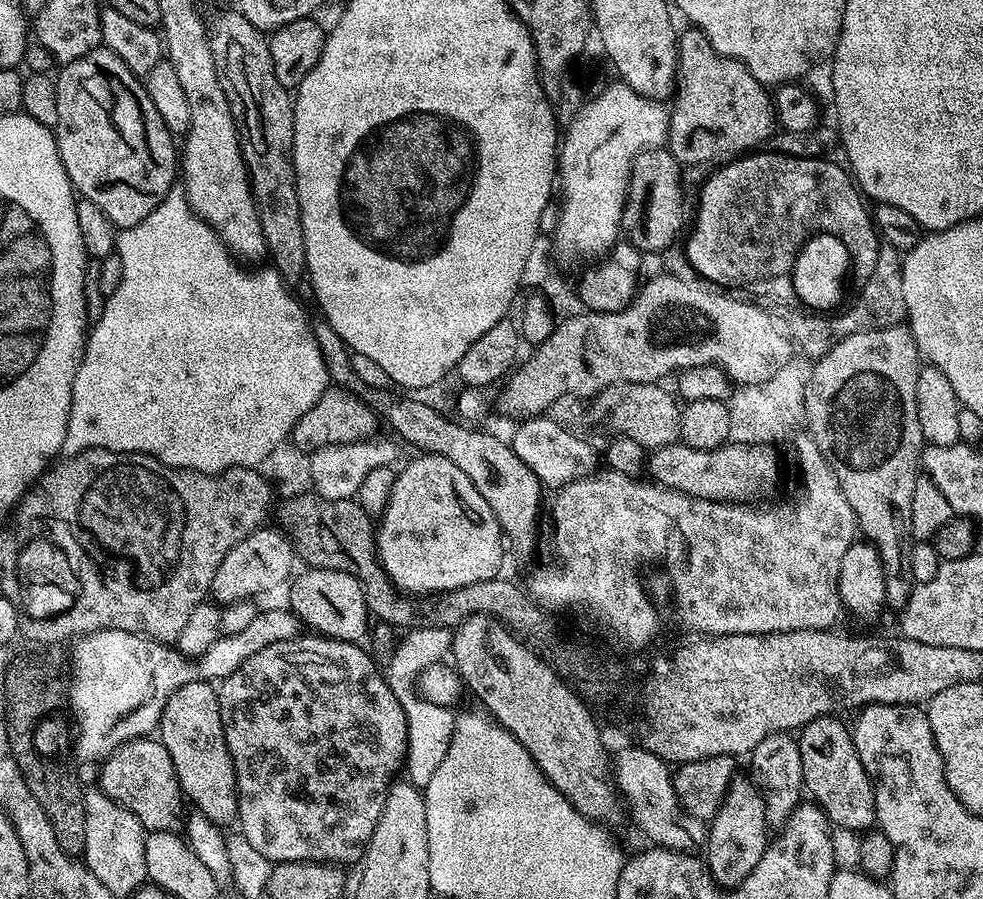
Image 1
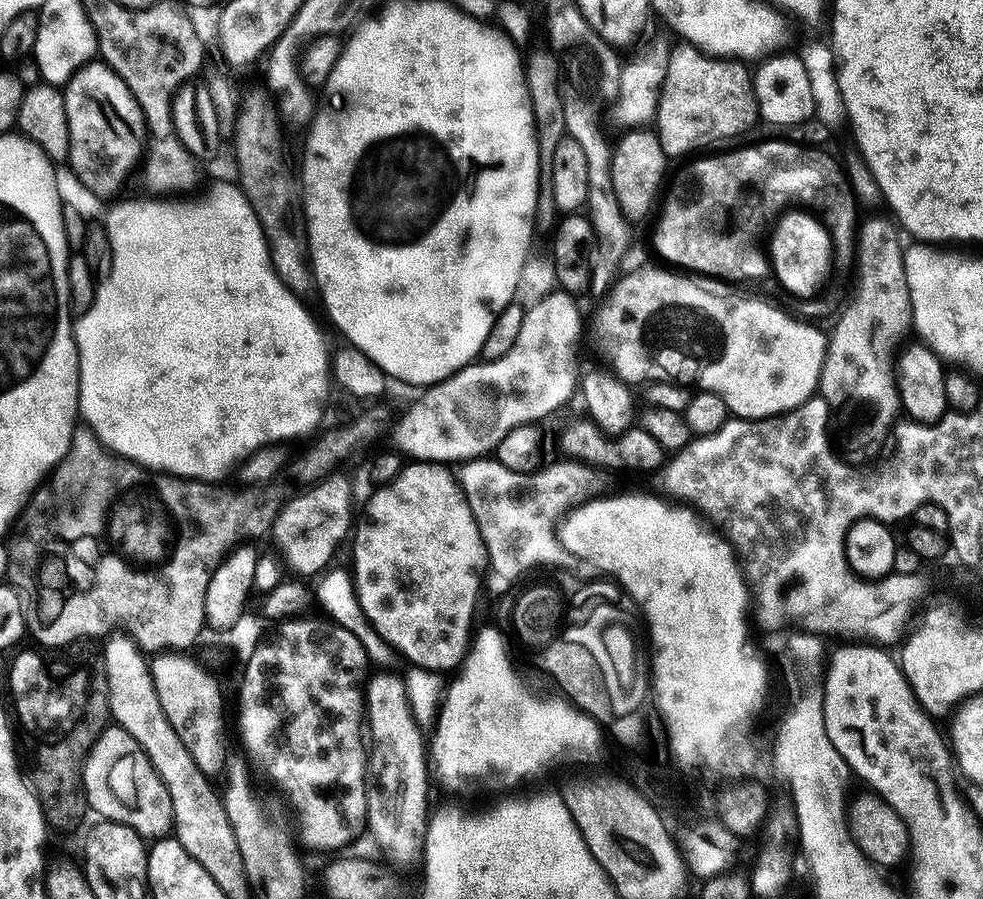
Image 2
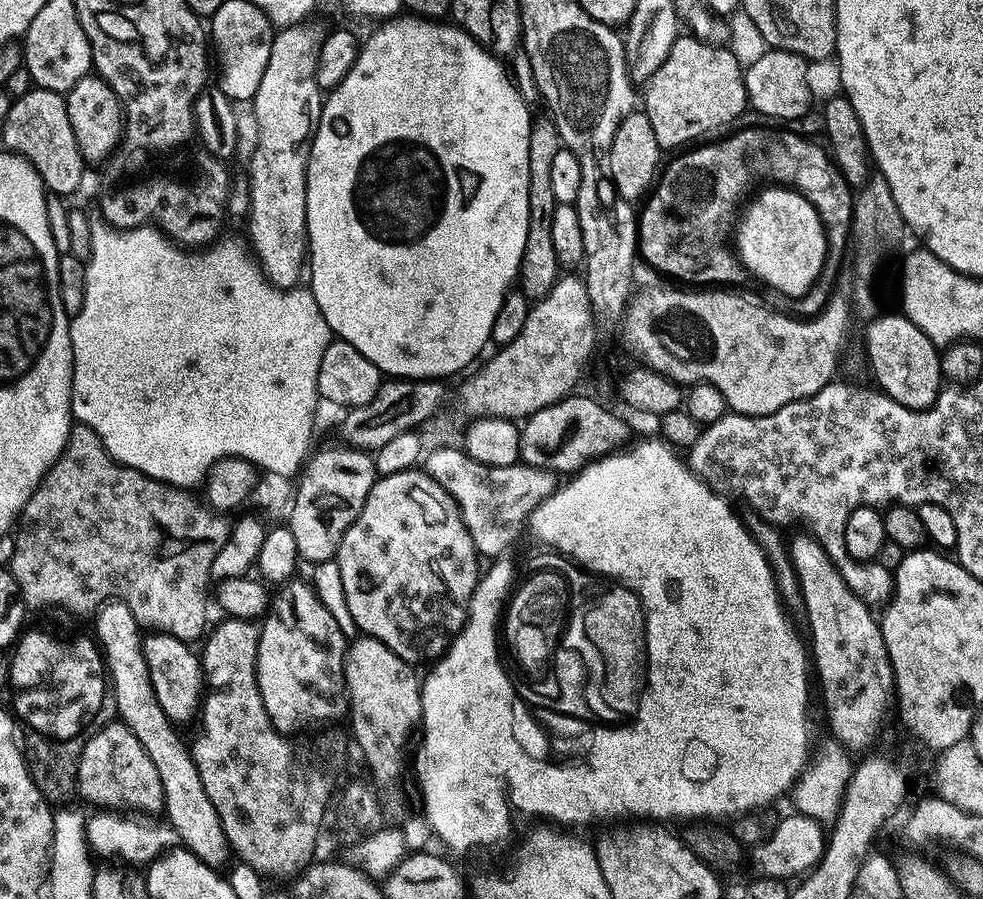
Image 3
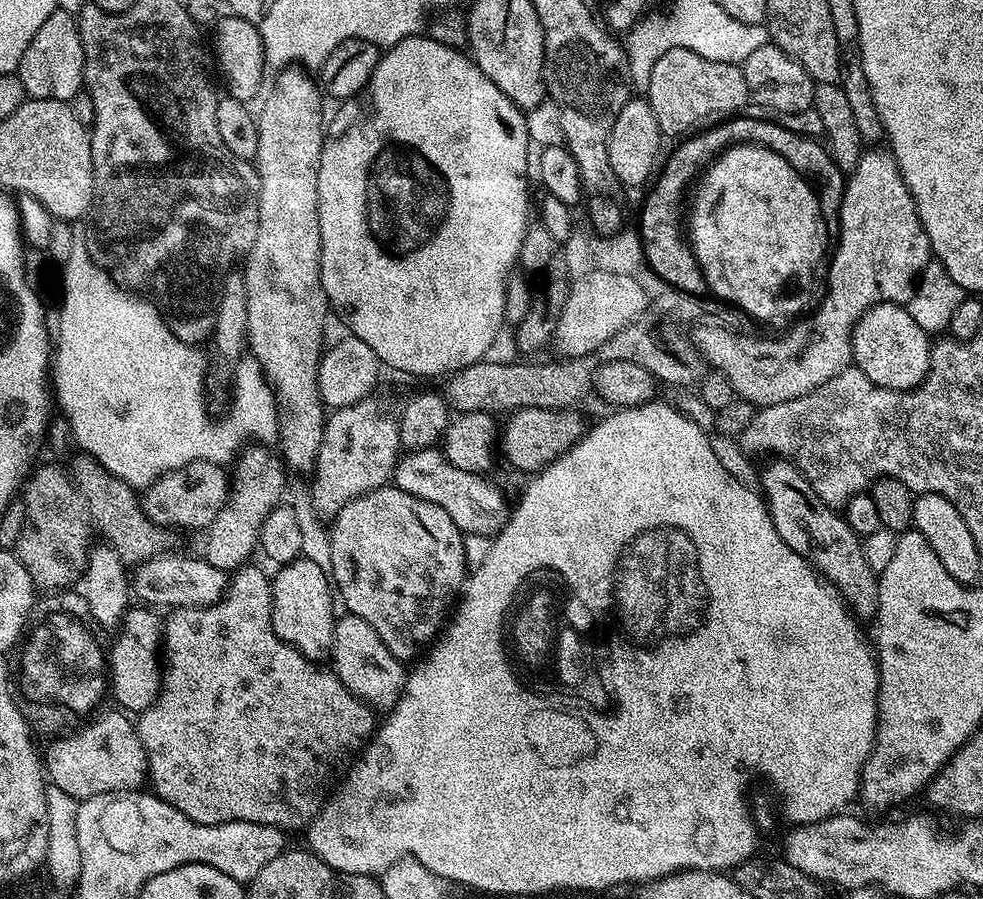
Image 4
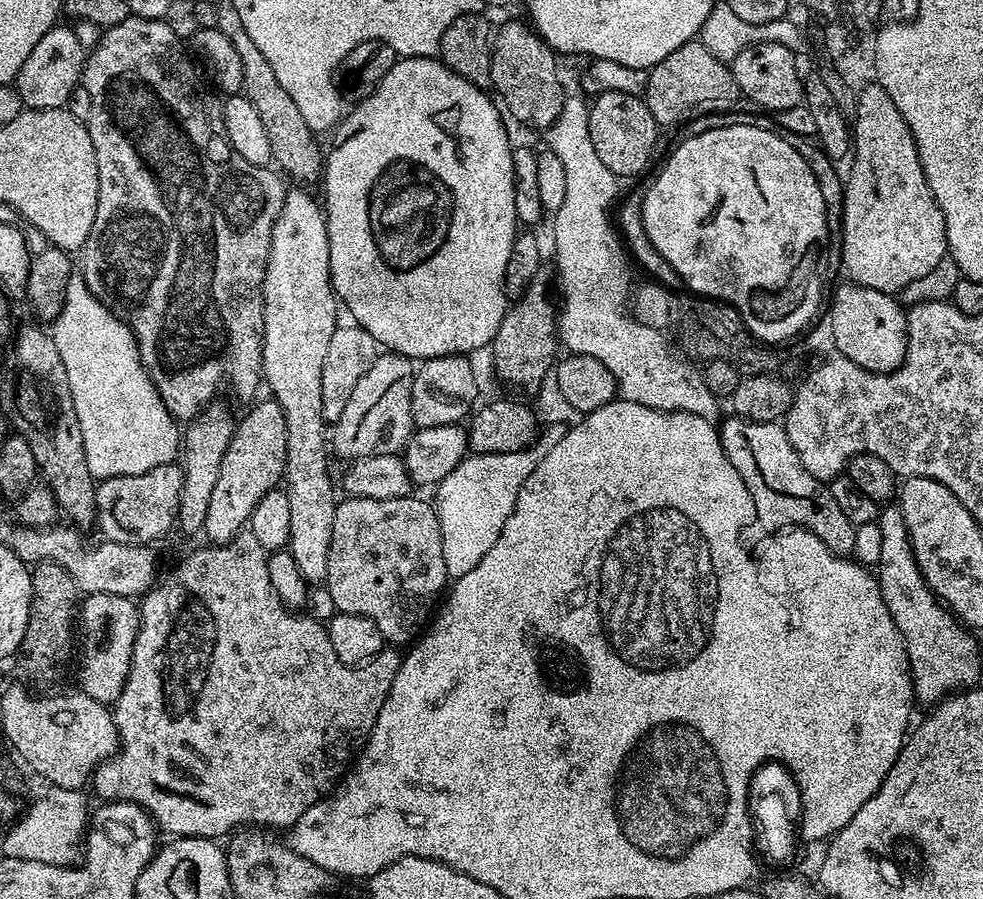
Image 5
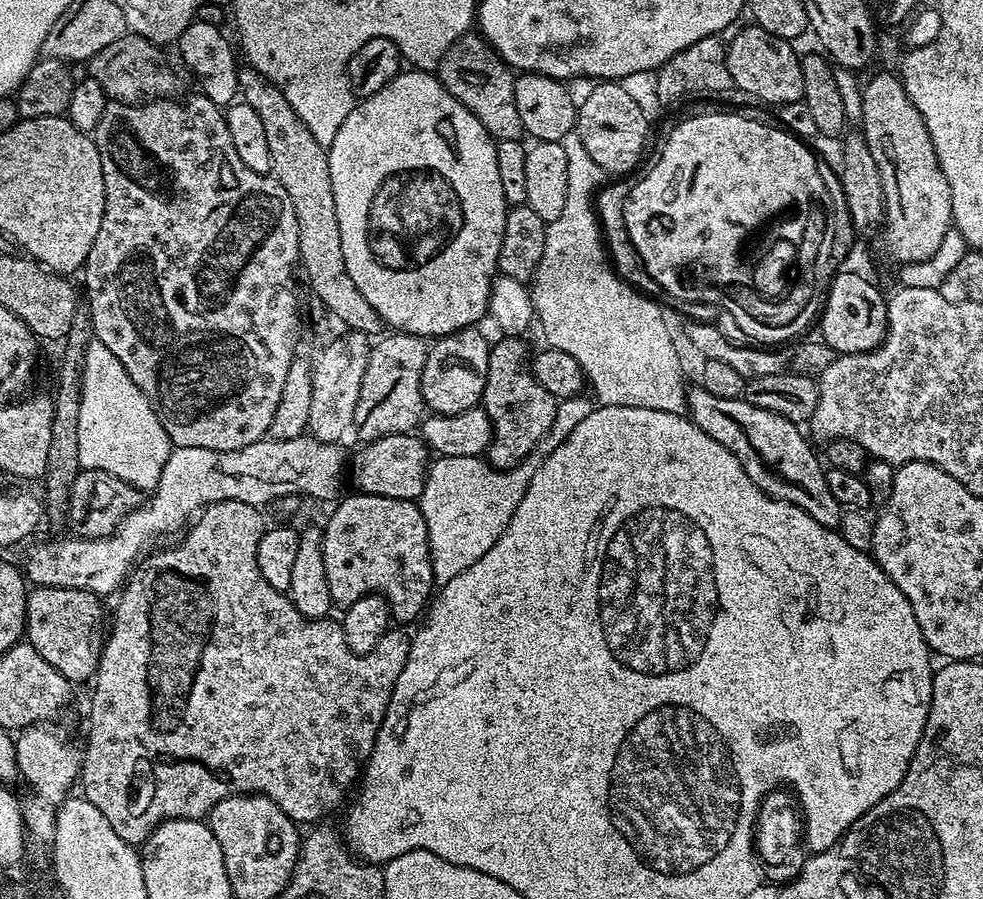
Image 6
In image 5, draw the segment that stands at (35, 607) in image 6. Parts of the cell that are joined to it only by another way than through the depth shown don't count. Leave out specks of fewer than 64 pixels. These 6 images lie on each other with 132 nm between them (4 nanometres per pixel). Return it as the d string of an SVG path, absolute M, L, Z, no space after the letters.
M94 592L85 595L79 605L78 628L84 631L84 645L80 648L79 691L103 704L115 705L130 674L134 642L140 629L137 601L118 594Z

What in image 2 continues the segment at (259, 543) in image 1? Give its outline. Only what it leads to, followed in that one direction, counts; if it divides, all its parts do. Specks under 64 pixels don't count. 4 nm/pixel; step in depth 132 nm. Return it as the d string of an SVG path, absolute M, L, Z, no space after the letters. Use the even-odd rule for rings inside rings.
M341 474L327 476L319 484L311 485L301 496L281 507L280 513L272 524L270 540L276 543L275 551L282 561L283 567L300 578L308 578L315 572L323 573L332 563L332 555L336 547L349 535L354 524L352 508L348 499L352 496L352 488L348 480ZM349 527L349 528L348 528ZM348 532L348 533L347 533ZM280 551L280 552L279 552ZM284 559L284 560L283 560ZM288 567L288 568L287 568ZM297 572L297 573L294 573Z

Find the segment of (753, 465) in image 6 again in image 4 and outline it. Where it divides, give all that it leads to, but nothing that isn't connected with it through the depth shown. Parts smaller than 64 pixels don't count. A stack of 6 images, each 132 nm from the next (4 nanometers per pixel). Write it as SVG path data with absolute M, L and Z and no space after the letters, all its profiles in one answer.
M772 458L769 461L765 468L759 469L758 488L768 505L768 516L774 522L778 538L834 585L857 617L875 617L878 574L870 570L862 554L861 537L850 530L837 509L826 506L826 502L814 494L814 486L810 486L808 479L789 460Z

